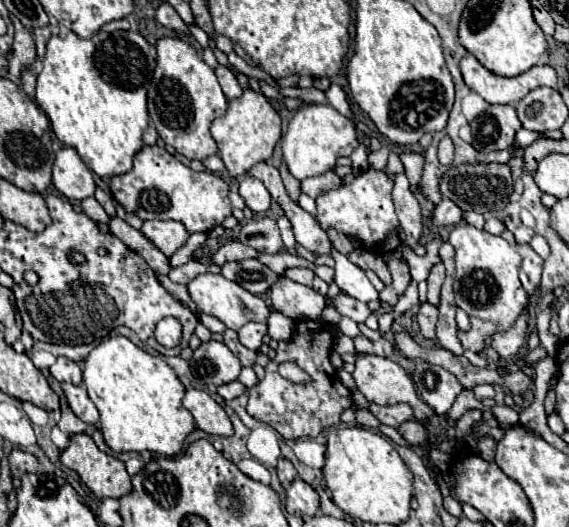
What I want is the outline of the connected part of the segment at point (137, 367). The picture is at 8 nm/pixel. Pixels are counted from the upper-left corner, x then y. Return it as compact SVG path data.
M111 337L85 357L83 383L101 413L99 429L113 451L151 451L173 457L195 429L193 415L181 403L185 387L175 371L161 357L149 355L127 337Z

